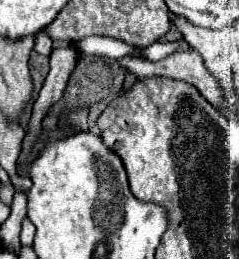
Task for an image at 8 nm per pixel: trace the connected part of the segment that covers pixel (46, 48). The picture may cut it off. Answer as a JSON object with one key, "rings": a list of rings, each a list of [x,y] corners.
{"rings":[[[42,28],[36,36],[34,36],[34,50],[42,56],[48,56],[52,52],[52,46],[54,46],[54,40],[50,36],[46,36],[46,28]]]}

